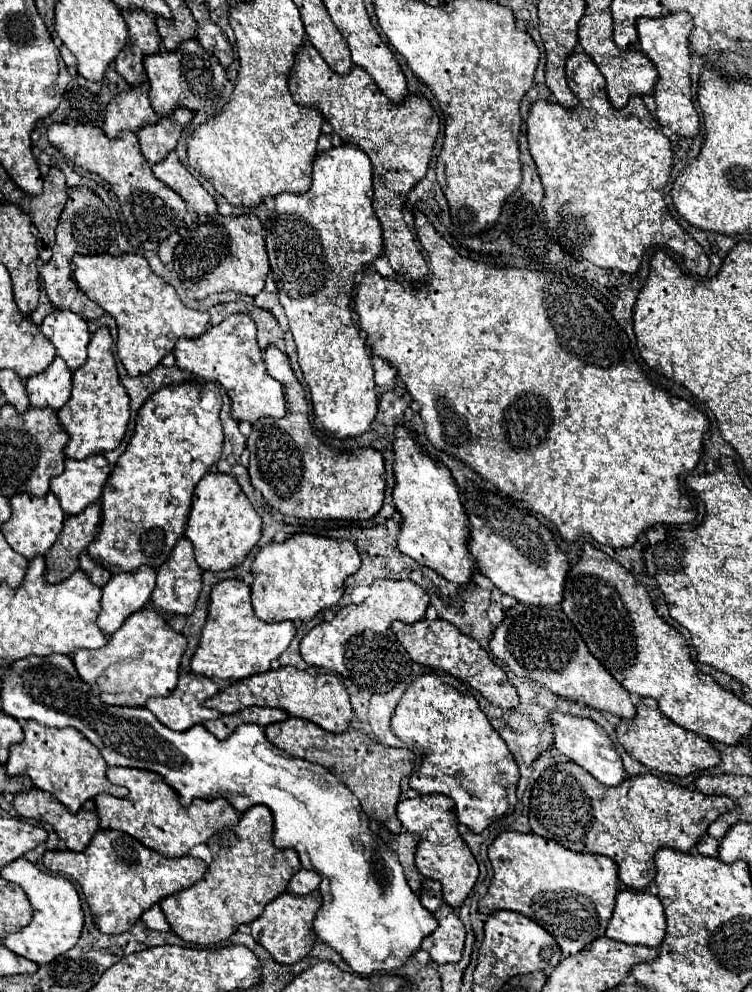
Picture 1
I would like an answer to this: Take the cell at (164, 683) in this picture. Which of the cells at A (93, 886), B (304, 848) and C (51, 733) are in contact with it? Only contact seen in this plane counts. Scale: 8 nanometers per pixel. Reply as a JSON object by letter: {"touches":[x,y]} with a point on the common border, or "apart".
{"A":"apart","B":{"touches":[95,694]},"C":"apart"}

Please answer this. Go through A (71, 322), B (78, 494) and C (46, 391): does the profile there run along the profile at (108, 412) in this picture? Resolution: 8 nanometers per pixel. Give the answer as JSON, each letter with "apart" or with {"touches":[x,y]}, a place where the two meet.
{"A":{"touches":[86,357]},"B":{"touches":[86,457]},"C":{"touches":[69,394]}}

